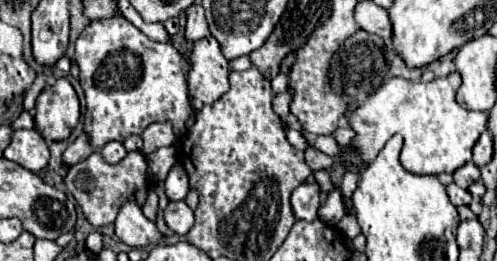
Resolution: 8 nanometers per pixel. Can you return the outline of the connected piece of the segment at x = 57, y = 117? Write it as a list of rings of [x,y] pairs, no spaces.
[[[67,78],[45,88],[35,104],[35,128],[45,140],[67,140],[79,122],[79,98]]]

